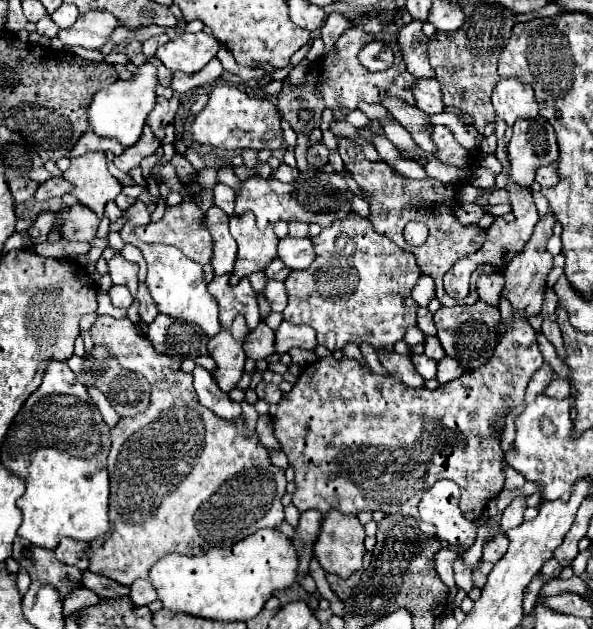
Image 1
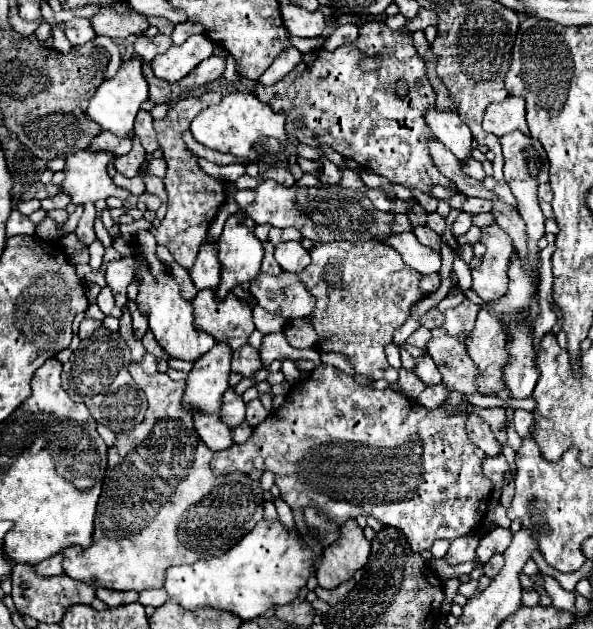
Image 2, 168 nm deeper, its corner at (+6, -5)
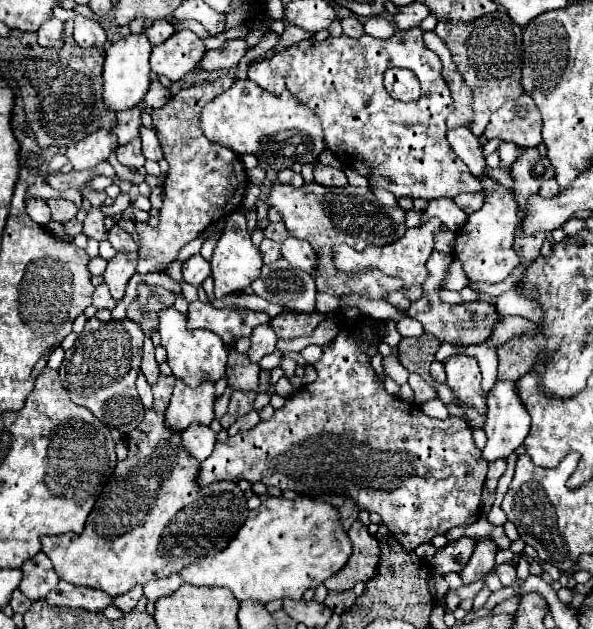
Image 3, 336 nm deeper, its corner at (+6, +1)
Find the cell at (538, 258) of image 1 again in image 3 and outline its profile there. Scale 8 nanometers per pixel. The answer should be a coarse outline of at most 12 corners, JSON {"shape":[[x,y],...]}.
{"shape":[[448,358],[448,388],[460,404],[486,414],[478,360]]}

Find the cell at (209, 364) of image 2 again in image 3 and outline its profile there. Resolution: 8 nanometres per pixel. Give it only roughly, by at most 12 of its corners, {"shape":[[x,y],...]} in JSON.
{"shape":[[176,380],[166,410],[174,432],[214,420],[214,386]]}

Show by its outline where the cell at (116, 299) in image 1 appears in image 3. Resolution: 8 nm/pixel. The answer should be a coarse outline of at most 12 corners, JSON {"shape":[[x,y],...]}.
{"shape":[[106,284],[92,294],[92,306],[112,310],[116,300],[110,298]]}

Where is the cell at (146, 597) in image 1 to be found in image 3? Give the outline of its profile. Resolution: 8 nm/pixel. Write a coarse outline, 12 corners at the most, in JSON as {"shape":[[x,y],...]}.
{"shape":[[180,574],[148,582],[144,596],[150,602],[176,592],[184,582]]}

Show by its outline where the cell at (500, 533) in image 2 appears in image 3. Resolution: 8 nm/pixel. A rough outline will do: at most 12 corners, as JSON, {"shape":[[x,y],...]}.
{"shape":[[478,540],[460,572],[462,584],[484,580],[494,568],[498,546]]}

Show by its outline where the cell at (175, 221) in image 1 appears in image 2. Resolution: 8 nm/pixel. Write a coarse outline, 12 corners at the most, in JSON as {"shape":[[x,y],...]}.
{"shape":[[222,94],[170,106],[154,122],[168,162],[168,212],[152,228],[184,268],[194,266],[226,182],[210,178],[182,132]]}

